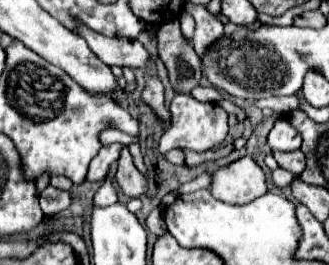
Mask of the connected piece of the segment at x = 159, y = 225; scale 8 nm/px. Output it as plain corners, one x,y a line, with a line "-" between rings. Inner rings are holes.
161,207
153,209
153,211
149,213
145,225
147,225
147,229
149,229
153,235
157,235
157,237
163,235
163,233
167,231
167,225
165,225
165,221
163,221
163,209
161,209

